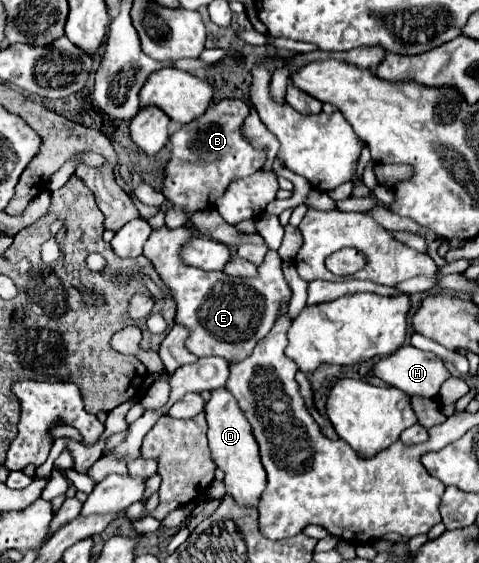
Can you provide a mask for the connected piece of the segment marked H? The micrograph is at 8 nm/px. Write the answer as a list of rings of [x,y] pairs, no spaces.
[[[404,344],[402,348],[398,348],[394,354],[382,358],[374,368],[372,372],[382,378],[384,382],[388,382],[390,386],[396,386],[400,390],[404,390],[408,396],[424,396],[424,398],[434,398],[438,396],[440,392],[440,386],[450,378],[450,372],[448,368],[444,366],[442,358],[438,358],[436,354],[430,354],[430,352],[424,352],[424,350],[418,350],[410,344]]]

